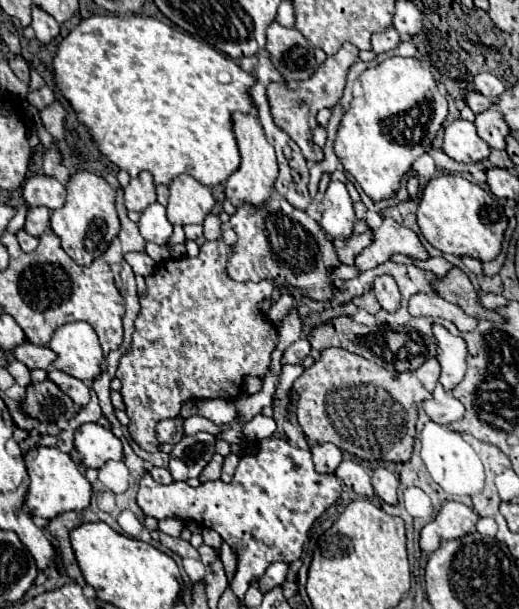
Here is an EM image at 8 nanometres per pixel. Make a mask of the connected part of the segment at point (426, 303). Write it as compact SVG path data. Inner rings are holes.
M417 293L409 299L409 313L413 317L423 315L423 317L445 317L449 321L453 321L461 331L471 331L475 329L475 317L463 313L461 307L441 299L435 293Z

